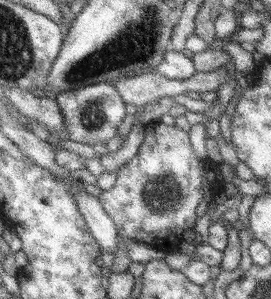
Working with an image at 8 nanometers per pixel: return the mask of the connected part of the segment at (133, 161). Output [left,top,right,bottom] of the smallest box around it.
[98,123,219,274]

